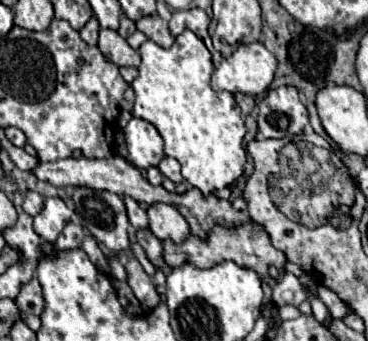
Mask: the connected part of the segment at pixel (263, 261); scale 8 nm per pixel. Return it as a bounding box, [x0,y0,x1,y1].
[163,220,285,274]

